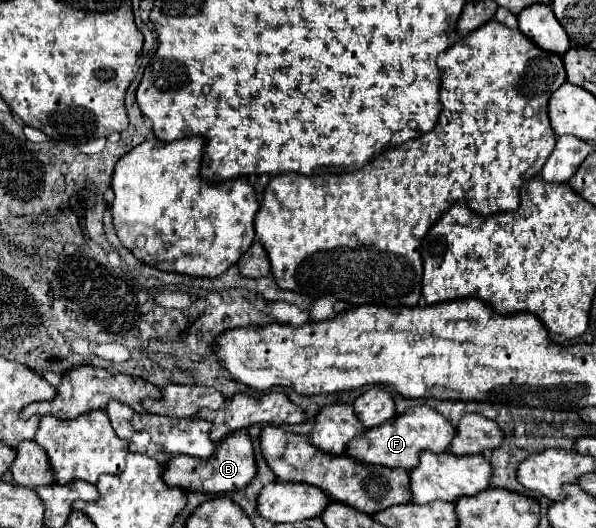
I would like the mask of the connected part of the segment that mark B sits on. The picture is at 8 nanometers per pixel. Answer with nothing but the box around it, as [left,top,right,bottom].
[162,430,256,494]

